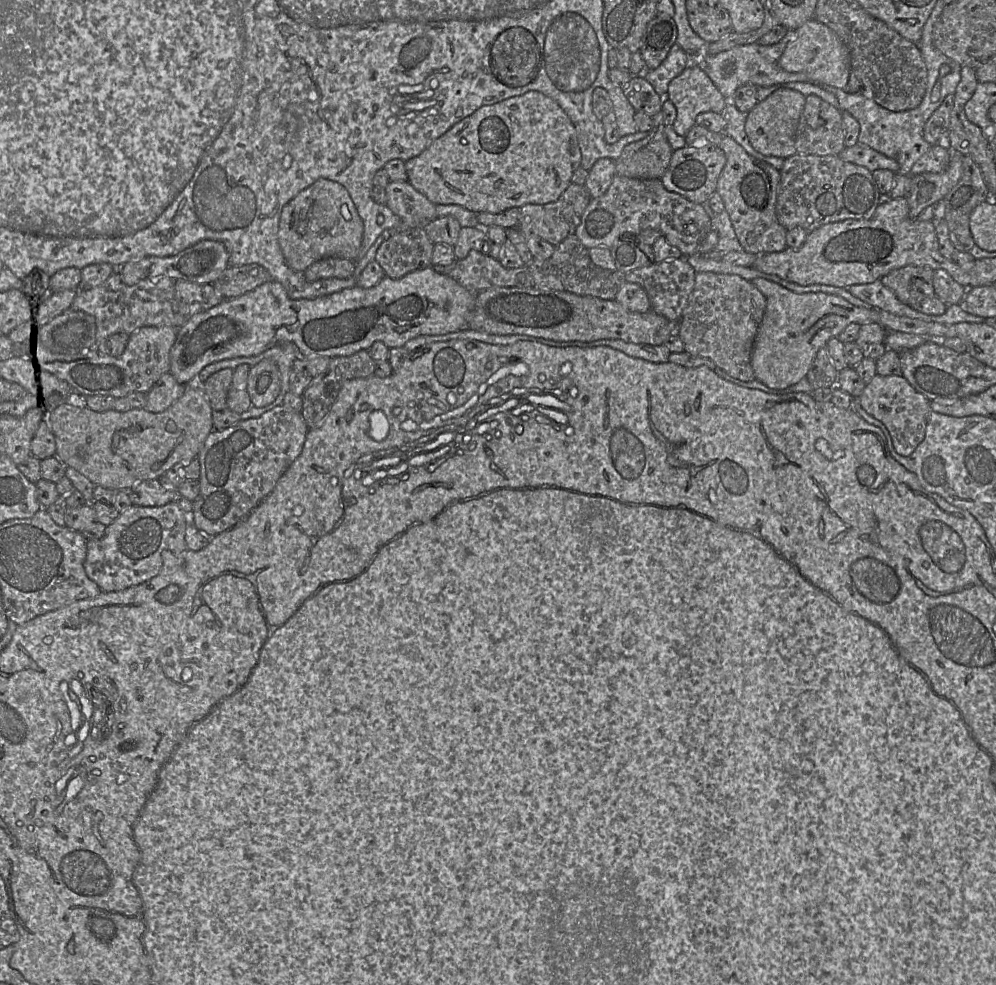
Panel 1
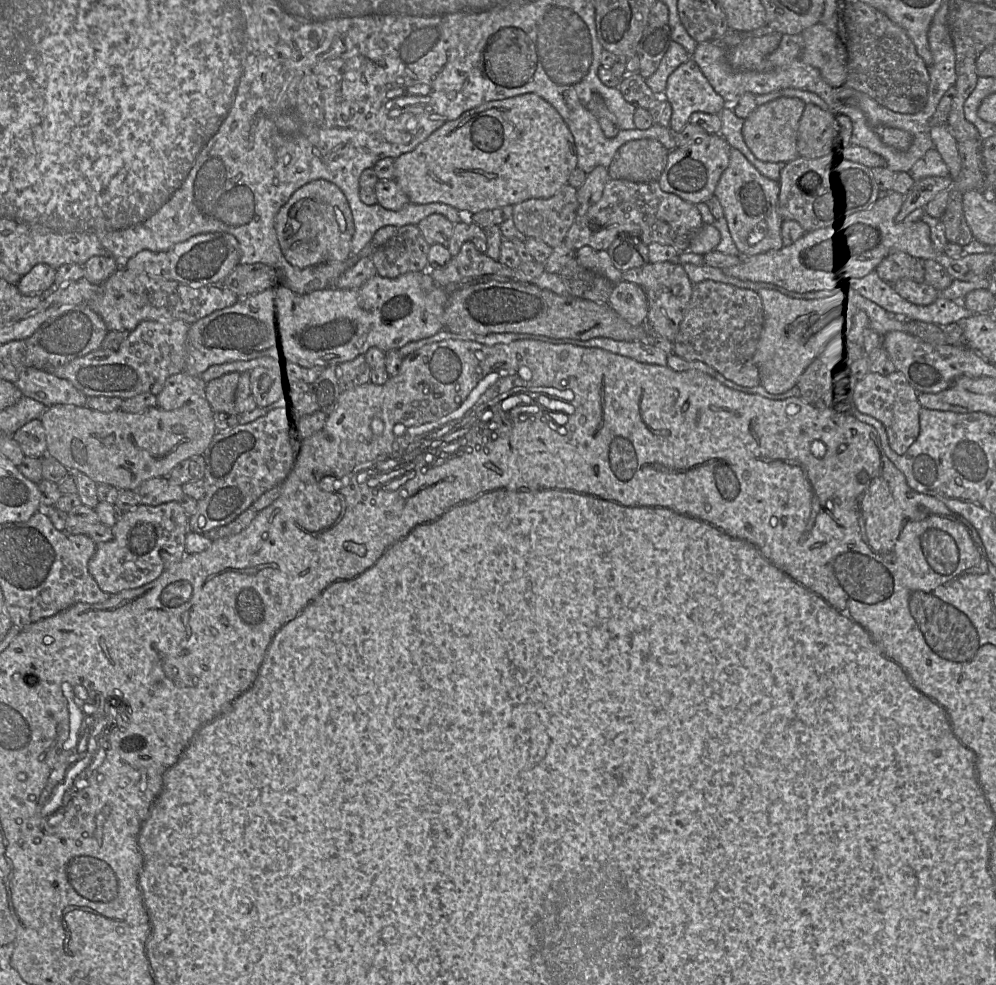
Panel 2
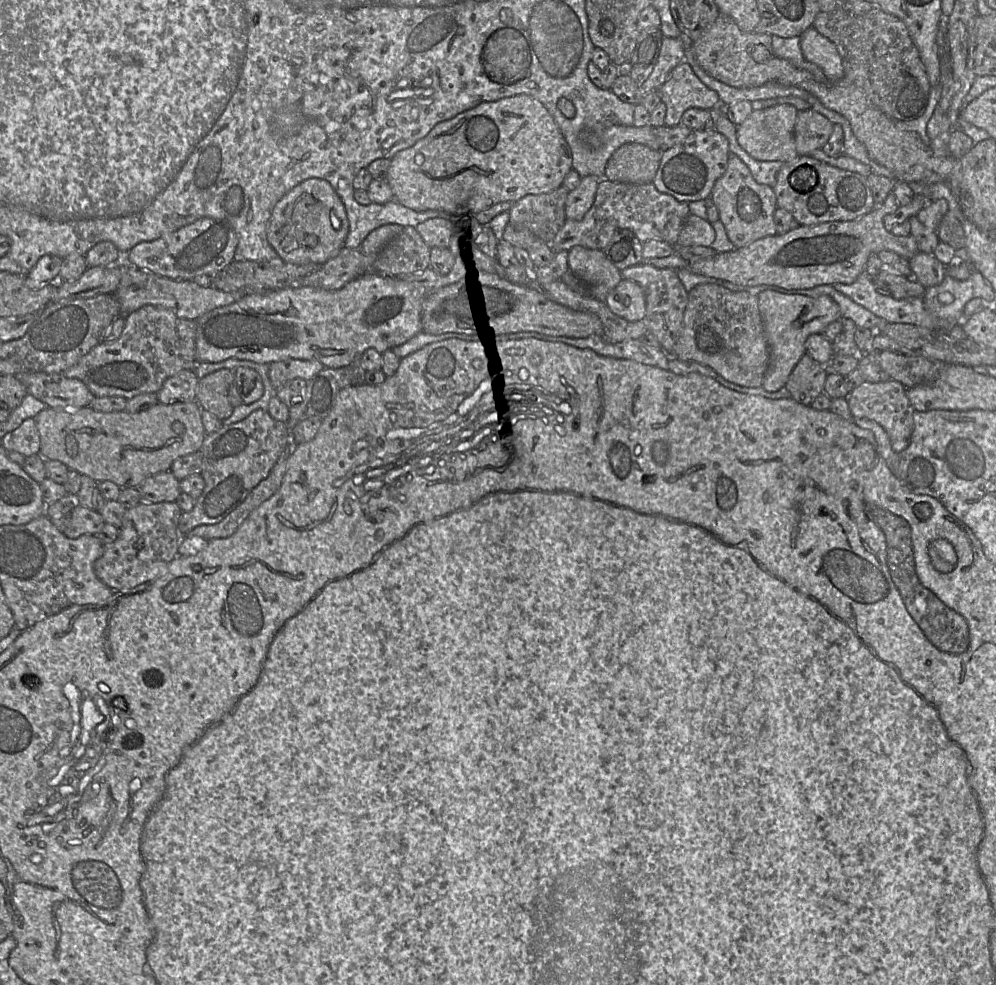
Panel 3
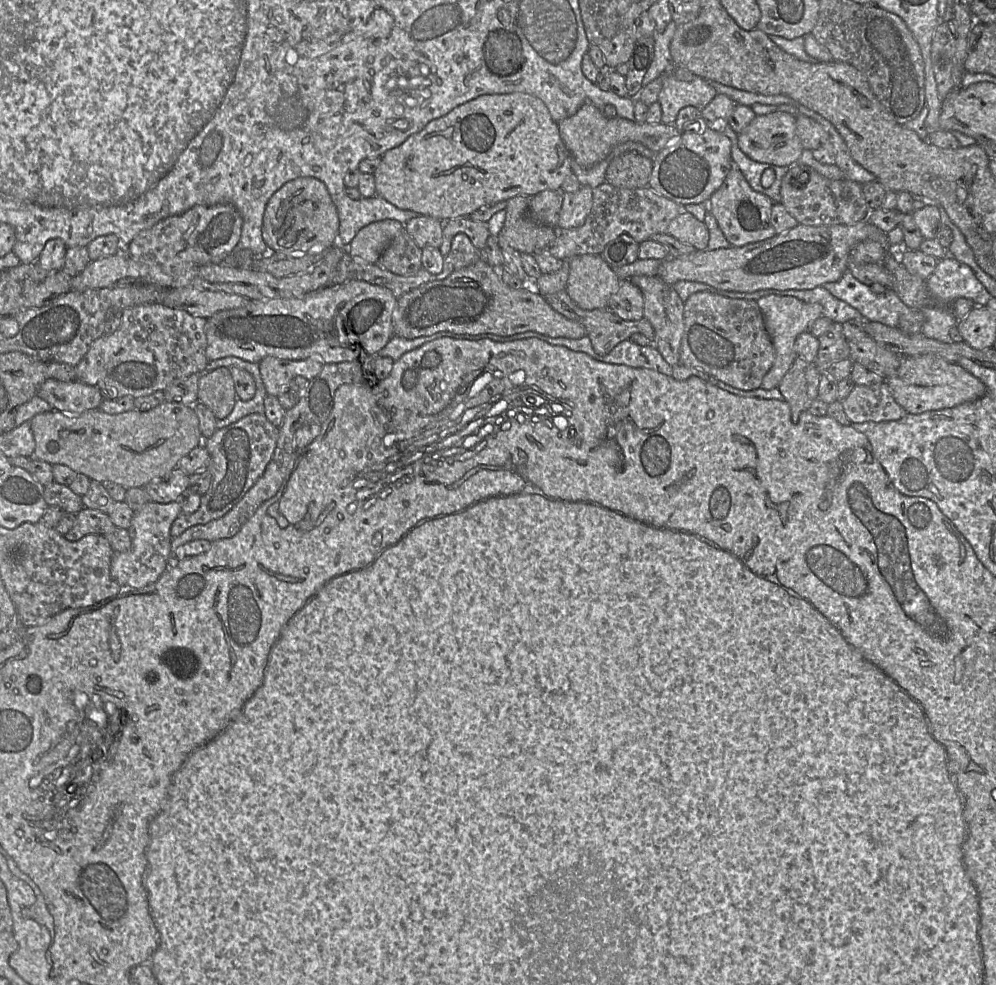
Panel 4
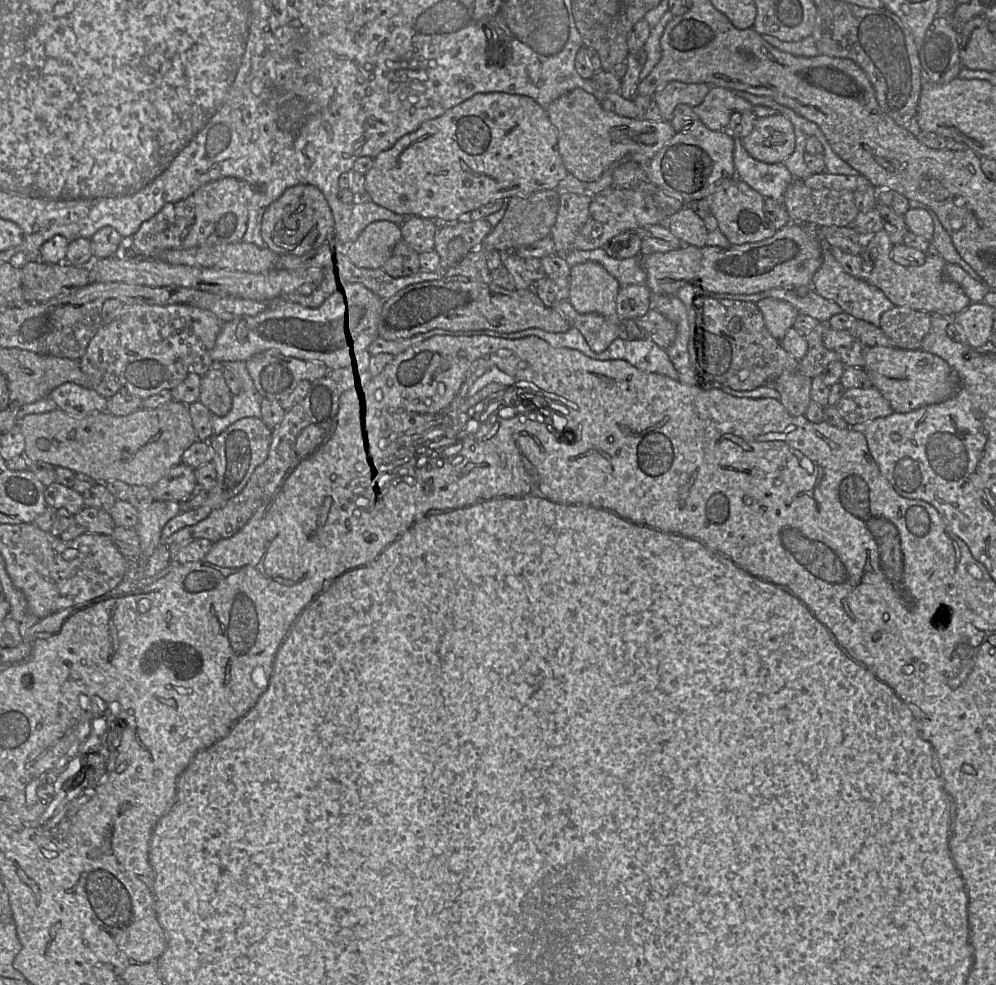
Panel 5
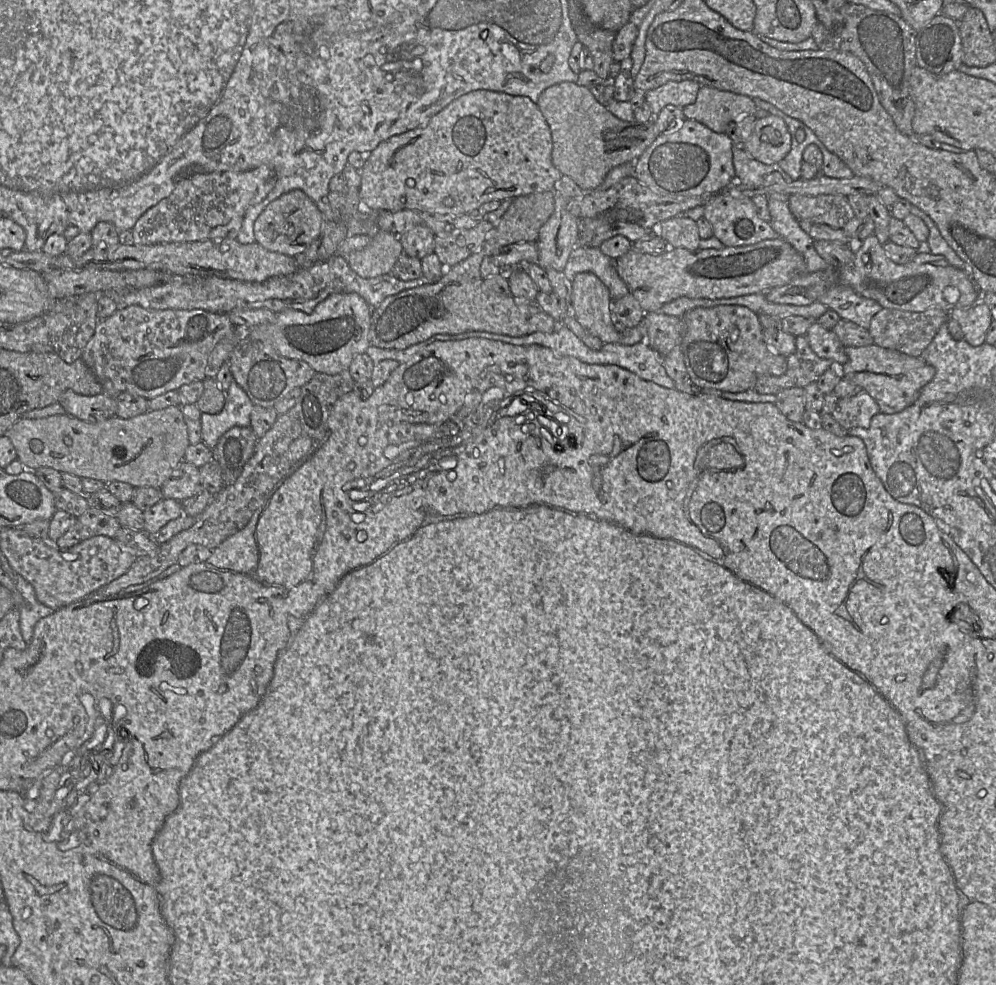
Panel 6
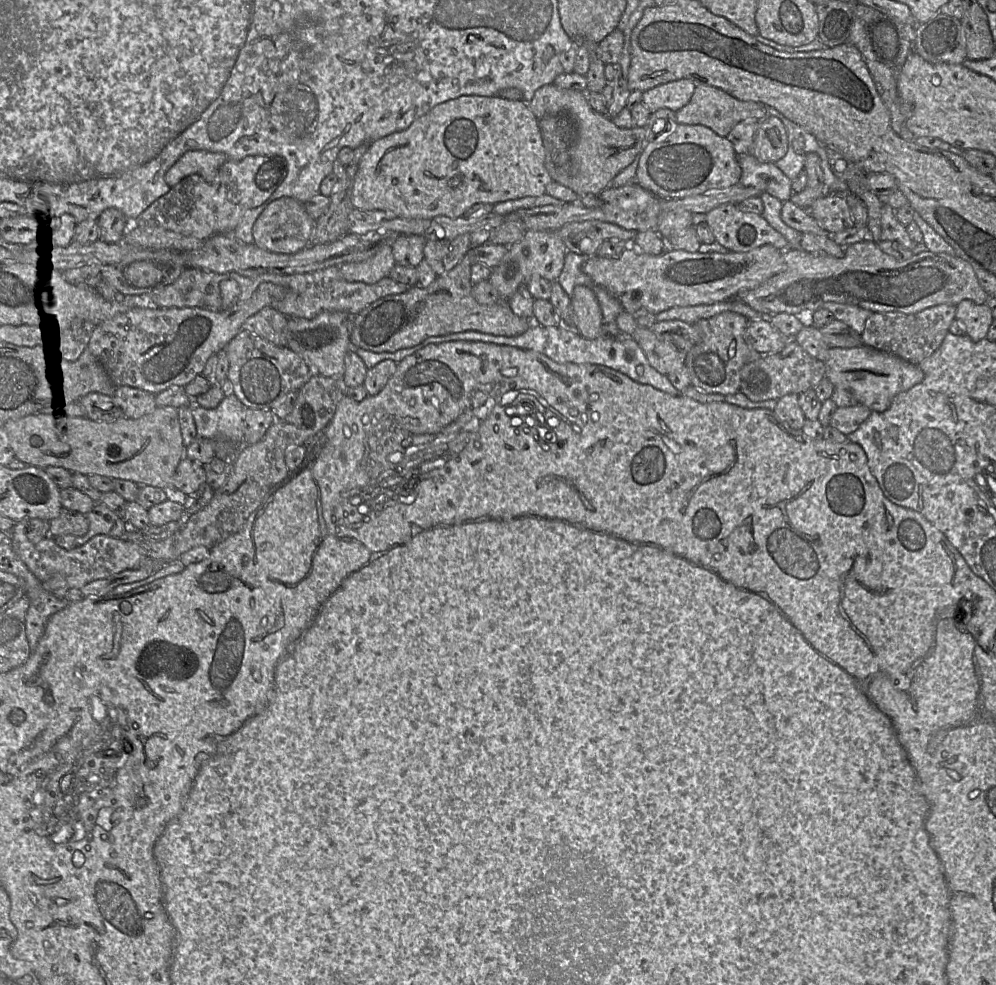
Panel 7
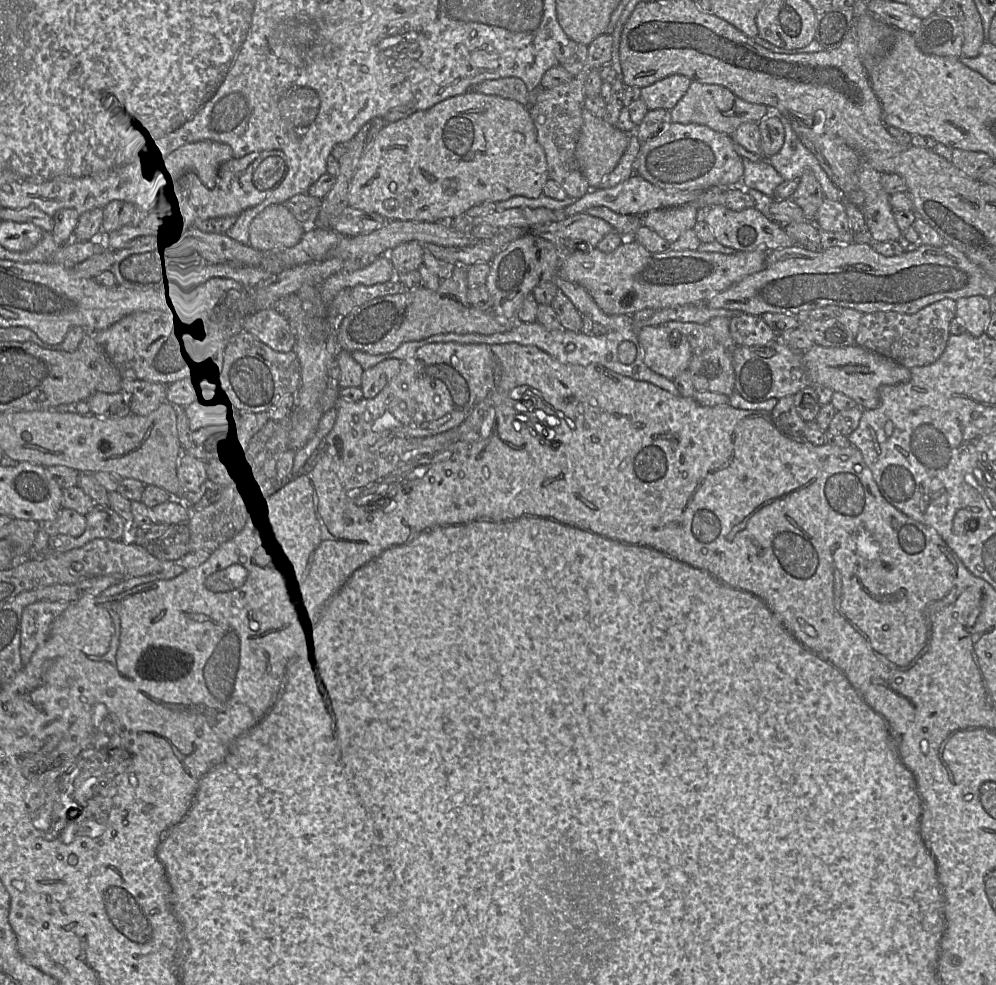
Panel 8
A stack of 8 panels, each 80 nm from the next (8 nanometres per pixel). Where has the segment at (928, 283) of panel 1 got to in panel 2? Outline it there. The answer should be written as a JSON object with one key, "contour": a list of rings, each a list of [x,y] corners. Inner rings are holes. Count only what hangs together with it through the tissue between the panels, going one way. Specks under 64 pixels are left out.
{"contour":[[[903,252],[890,253],[875,270],[875,275],[889,284],[903,279],[922,283],[924,282],[924,273],[923,261]]]}

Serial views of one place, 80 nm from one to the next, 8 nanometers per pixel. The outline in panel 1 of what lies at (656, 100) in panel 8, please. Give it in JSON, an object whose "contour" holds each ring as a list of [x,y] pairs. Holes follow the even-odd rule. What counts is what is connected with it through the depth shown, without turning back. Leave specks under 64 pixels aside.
{"contour":[[[693,62],[680,75],[671,80],[664,99],[670,100],[676,108],[676,118],[672,128],[682,137],[685,137],[689,130],[696,125],[695,120],[699,114],[705,112],[721,114],[727,103],[730,102],[722,96],[700,66]]]}

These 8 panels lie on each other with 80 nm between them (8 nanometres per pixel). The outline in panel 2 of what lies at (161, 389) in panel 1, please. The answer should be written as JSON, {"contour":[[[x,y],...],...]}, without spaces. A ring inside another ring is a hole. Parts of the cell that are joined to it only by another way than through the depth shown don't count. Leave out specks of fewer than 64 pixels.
{"contour":[[[182,371],[167,378],[156,395],[157,407],[173,410],[187,403],[193,396],[204,394],[205,382],[199,376]]]}

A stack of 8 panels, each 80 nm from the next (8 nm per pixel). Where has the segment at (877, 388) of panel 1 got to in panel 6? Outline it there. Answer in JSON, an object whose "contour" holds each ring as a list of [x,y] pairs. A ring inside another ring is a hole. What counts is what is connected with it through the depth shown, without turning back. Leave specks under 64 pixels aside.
{"contour":[[[862,390],[857,395],[839,399],[832,417],[846,430],[868,427],[880,408],[874,398]]]}

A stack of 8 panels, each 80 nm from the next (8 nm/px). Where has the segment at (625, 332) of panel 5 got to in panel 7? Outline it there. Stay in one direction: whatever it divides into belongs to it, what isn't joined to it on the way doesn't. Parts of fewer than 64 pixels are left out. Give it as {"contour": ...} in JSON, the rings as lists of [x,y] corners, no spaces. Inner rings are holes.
{"contour":[[[578,285],[574,288],[570,301],[574,312],[573,328],[586,339],[604,336],[603,315],[594,291]]]}

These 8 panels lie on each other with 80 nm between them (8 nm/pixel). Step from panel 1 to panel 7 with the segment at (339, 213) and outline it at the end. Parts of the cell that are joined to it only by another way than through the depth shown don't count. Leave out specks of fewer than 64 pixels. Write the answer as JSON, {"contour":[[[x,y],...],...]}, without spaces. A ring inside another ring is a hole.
{"contour":[[[282,197],[269,203],[257,217],[253,228],[253,244],[261,249],[279,254],[295,254],[310,244],[316,220],[304,208],[304,203],[294,198]]]}

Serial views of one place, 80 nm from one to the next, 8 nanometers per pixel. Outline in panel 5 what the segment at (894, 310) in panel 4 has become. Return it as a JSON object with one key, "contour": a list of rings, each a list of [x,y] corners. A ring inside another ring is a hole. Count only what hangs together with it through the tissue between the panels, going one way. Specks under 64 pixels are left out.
{"contour":[[[821,240],[820,244],[822,263],[812,279],[812,288],[823,298],[838,304],[843,312],[855,319],[864,320],[879,327],[881,315],[895,305],[879,288],[848,274],[831,254],[831,247],[833,246],[827,246]]]}

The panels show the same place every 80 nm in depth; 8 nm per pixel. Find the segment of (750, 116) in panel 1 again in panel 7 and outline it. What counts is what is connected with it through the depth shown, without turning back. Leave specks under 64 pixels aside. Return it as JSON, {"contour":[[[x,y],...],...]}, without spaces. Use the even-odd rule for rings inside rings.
{"contour":[[[767,115],[758,122],[750,154],[761,162],[775,163],[787,152],[787,133],[782,122]]]}

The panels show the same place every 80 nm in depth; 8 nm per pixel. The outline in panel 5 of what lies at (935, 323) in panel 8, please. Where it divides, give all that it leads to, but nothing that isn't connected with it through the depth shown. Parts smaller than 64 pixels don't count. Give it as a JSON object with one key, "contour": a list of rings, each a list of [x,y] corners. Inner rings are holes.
{"contour":[[[894,306],[881,315],[879,327],[895,347],[918,350],[930,330],[932,314]]]}

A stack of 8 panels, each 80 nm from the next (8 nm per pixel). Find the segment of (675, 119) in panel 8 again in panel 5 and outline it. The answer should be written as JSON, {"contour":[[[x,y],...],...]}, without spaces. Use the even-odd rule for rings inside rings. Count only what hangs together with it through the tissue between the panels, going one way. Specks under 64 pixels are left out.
{"contour":[[[711,87],[703,102],[693,107],[700,122],[713,131],[724,131],[733,113],[753,111],[753,105],[737,93]]]}

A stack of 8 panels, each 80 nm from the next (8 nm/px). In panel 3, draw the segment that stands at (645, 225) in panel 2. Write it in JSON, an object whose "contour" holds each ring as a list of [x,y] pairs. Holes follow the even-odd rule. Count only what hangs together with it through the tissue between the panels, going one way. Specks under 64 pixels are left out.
{"contour":[[[602,178],[595,200],[582,220],[566,220],[565,225],[549,244],[554,254],[569,252],[580,246],[591,250],[603,250],[619,233],[632,233],[640,242],[661,240],[675,246],[679,233],[690,215],[688,203],[659,192],[651,183],[632,185],[615,183]]]}

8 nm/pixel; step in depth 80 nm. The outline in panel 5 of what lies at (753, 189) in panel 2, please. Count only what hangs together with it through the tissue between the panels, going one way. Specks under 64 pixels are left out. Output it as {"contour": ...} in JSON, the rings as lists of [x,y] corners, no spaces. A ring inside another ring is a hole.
{"contour":[[[737,178],[729,181],[709,198],[709,213],[716,218],[718,230],[731,245],[759,242],[777,232],[764,214],[764,197]]]}

